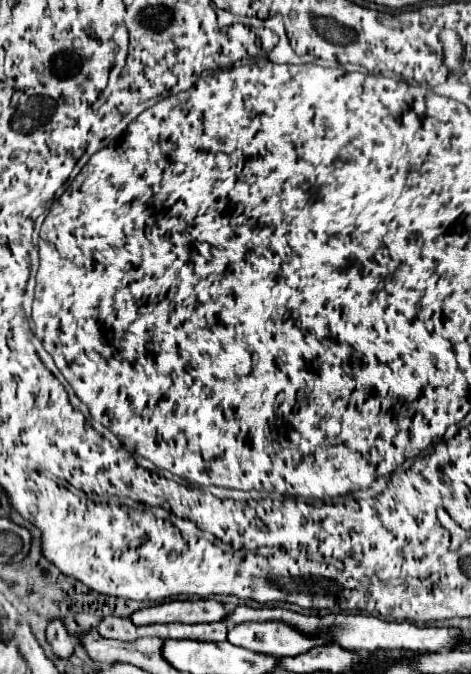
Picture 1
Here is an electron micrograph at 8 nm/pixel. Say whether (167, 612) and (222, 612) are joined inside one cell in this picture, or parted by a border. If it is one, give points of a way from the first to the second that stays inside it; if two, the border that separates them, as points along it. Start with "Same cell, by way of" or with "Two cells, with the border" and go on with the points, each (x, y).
Same cell, by way of (213, 614)

